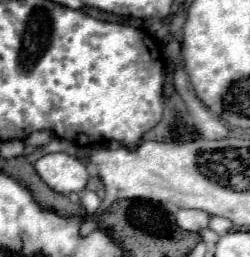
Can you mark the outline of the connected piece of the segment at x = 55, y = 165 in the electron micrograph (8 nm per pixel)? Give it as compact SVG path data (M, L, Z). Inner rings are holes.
M48 153L34 163L40 179L56 193L78 193L88 183L86 165L66 153Z

